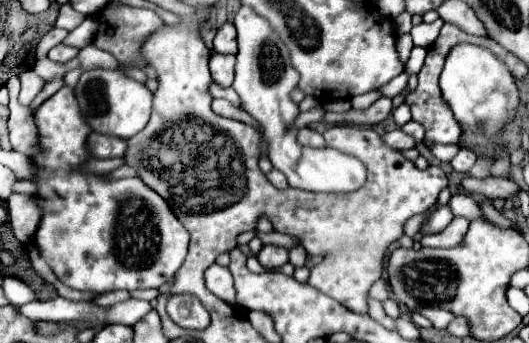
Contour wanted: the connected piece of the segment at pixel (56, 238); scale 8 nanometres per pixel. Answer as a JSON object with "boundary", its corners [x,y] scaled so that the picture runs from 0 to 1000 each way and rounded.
{"boundary":[[[117,254],[106,277],[83,294],[68,318],[64,353],[76,382],[79,429],[79,446],[64,464],[64,475],[76,487],[64,528],[72,534],[68,586],[79,609],[79,638],[68,668],[64,703],[102,796],[129,837],[174,854],[200,854],[216,843],[280,843],[318,825],[348,767],[355,732],[355,673],[325,627],[314,586],[284,545],[276,545],[261,516],[200,528],[197,516],[147,499],[147,481],[166,464],[163,399],[170,388],[170,370],[163,364],[132,254]]]}

